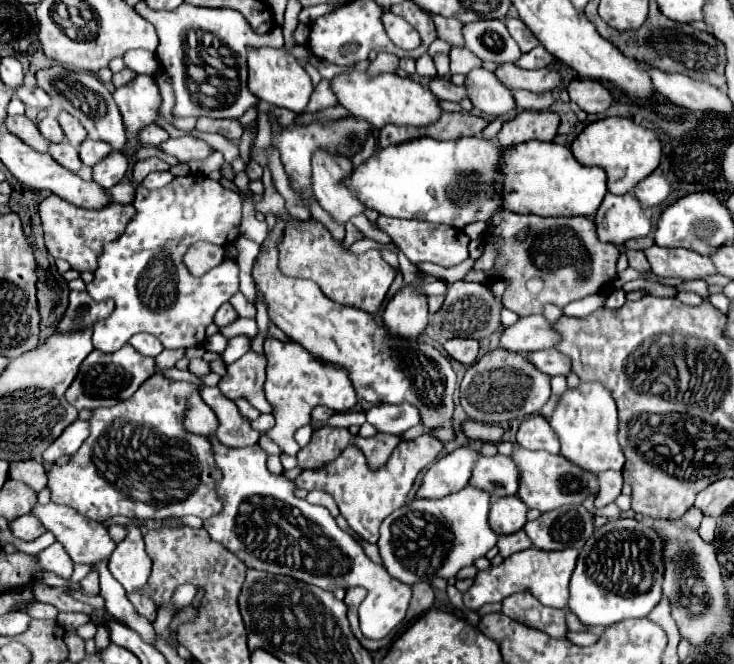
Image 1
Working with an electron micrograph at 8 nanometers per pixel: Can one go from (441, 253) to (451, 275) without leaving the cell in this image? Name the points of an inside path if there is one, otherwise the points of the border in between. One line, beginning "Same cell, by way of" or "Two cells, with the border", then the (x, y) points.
Two cells, with the border (416, 264), (421, 262), (430, 262), (441, 266), (456, 266), (460, 263), (463, 263), (469, 257)

